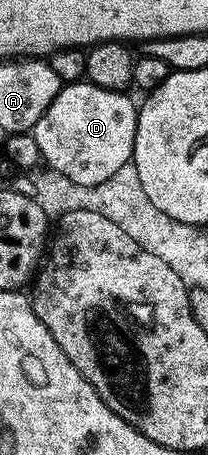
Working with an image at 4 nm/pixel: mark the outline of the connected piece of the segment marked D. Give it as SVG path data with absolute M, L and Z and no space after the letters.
M88 80L62 85L59 96L51 100L51 108L43 112L43 120L31 131L44 165L80 186L103 184L119 168L130 165L139 106L129 96L119 90L99 88Z

